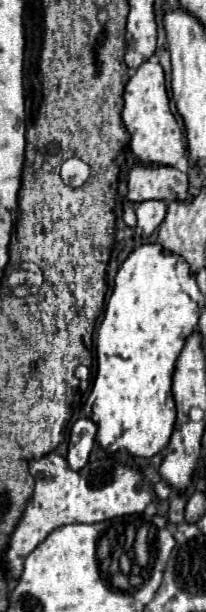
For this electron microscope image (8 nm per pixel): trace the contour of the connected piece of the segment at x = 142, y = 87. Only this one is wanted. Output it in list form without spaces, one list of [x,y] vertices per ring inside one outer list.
[[[146,61],[138,67],[134,77],[126,83],[124,89],[124,109],[122,109],[122,121],[132,135],[130,149],[138,163],[160,163],[174,167],[180,157],[184,157],[186,149],[182,145],[182,131],[178,127],[176,117],[170,111],[170,101],[164,85],[164,73],[162,67],[154,61]]]

